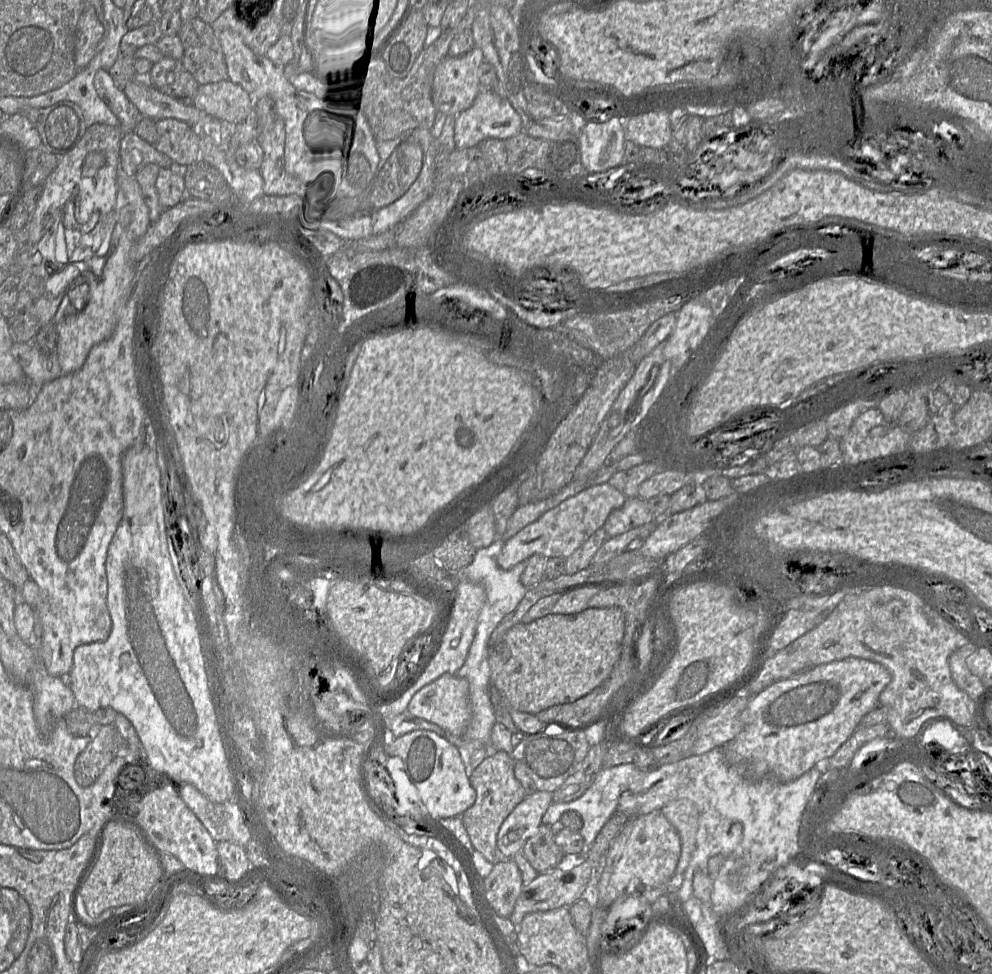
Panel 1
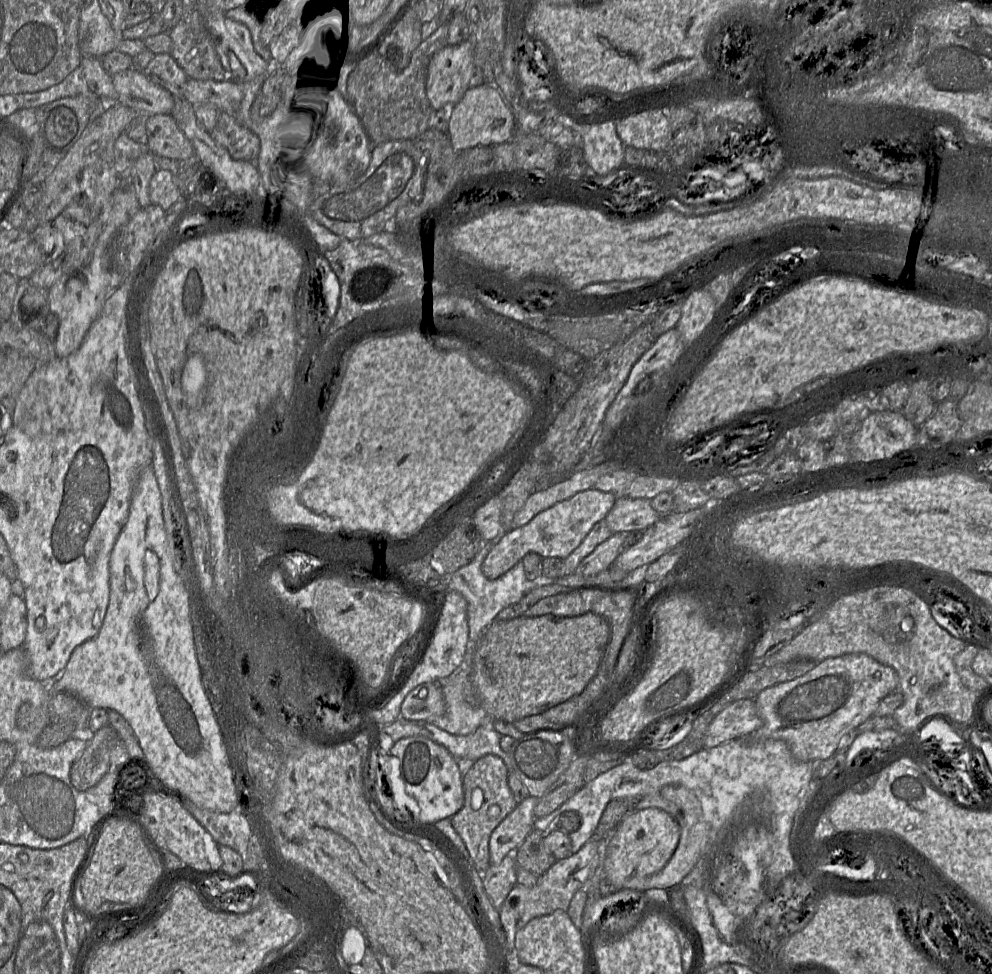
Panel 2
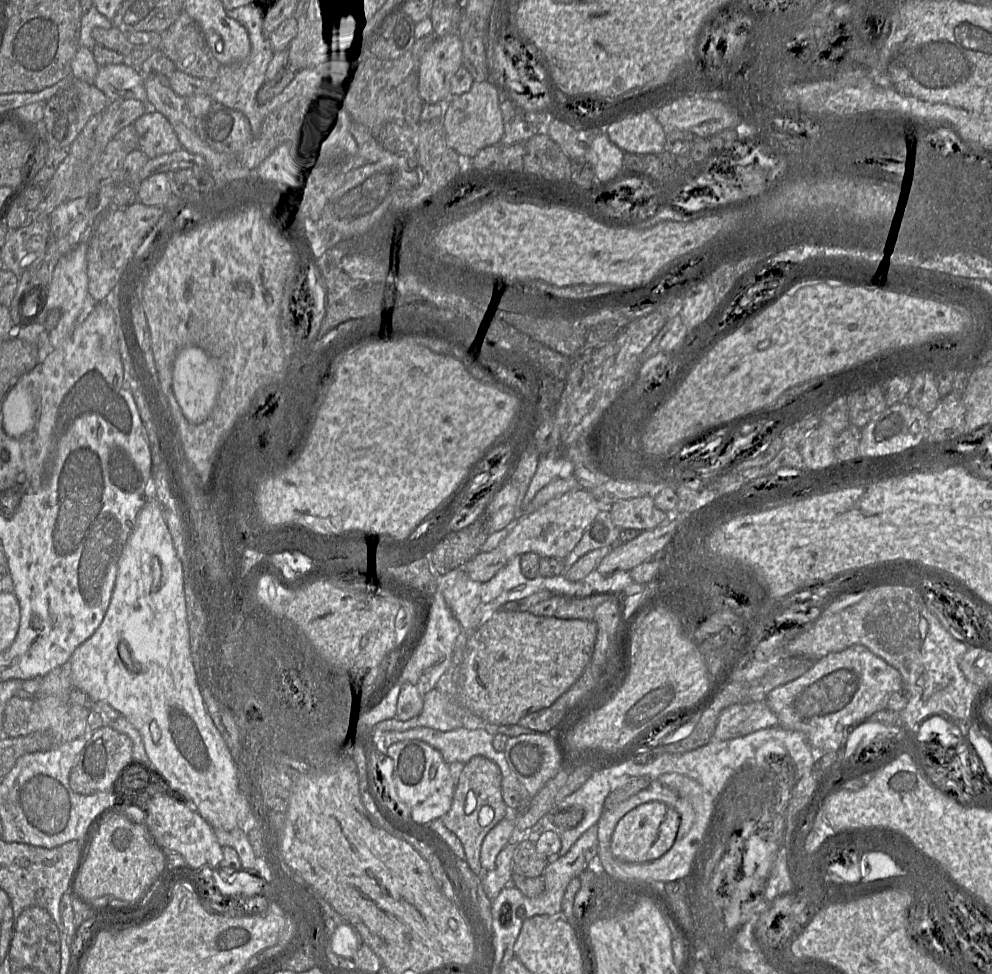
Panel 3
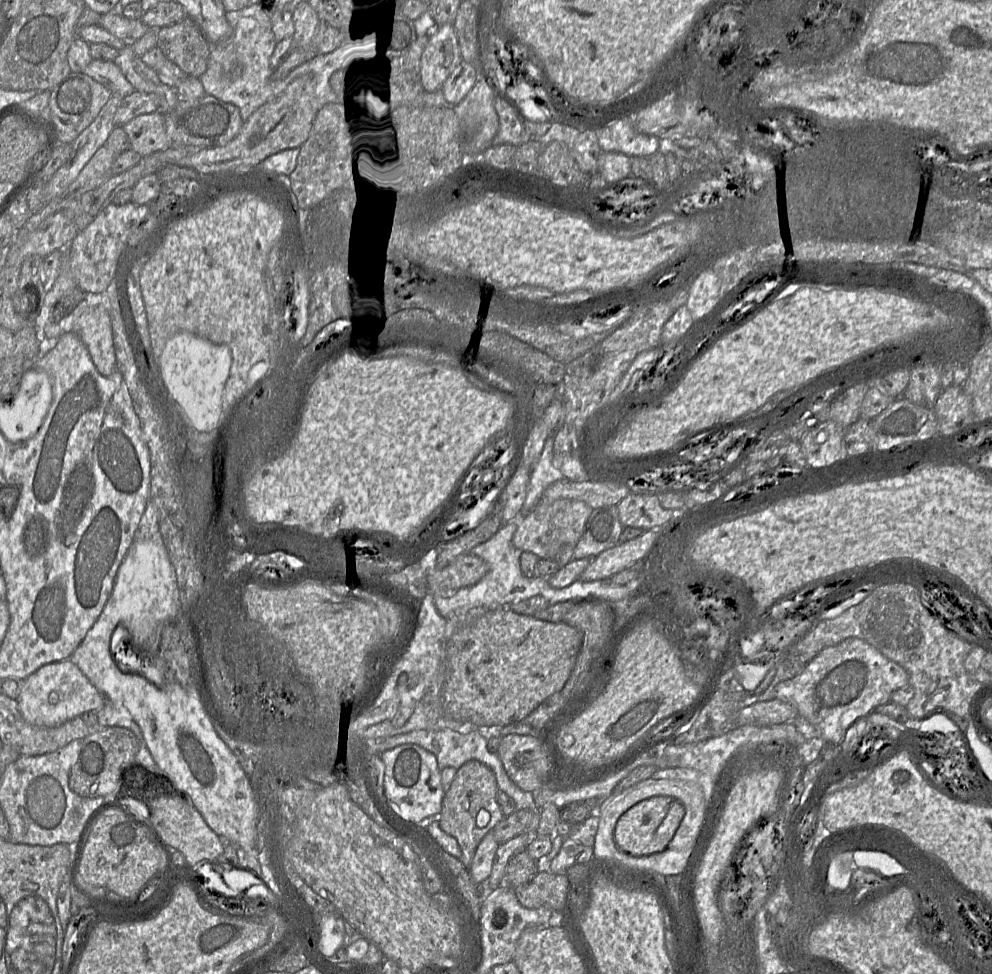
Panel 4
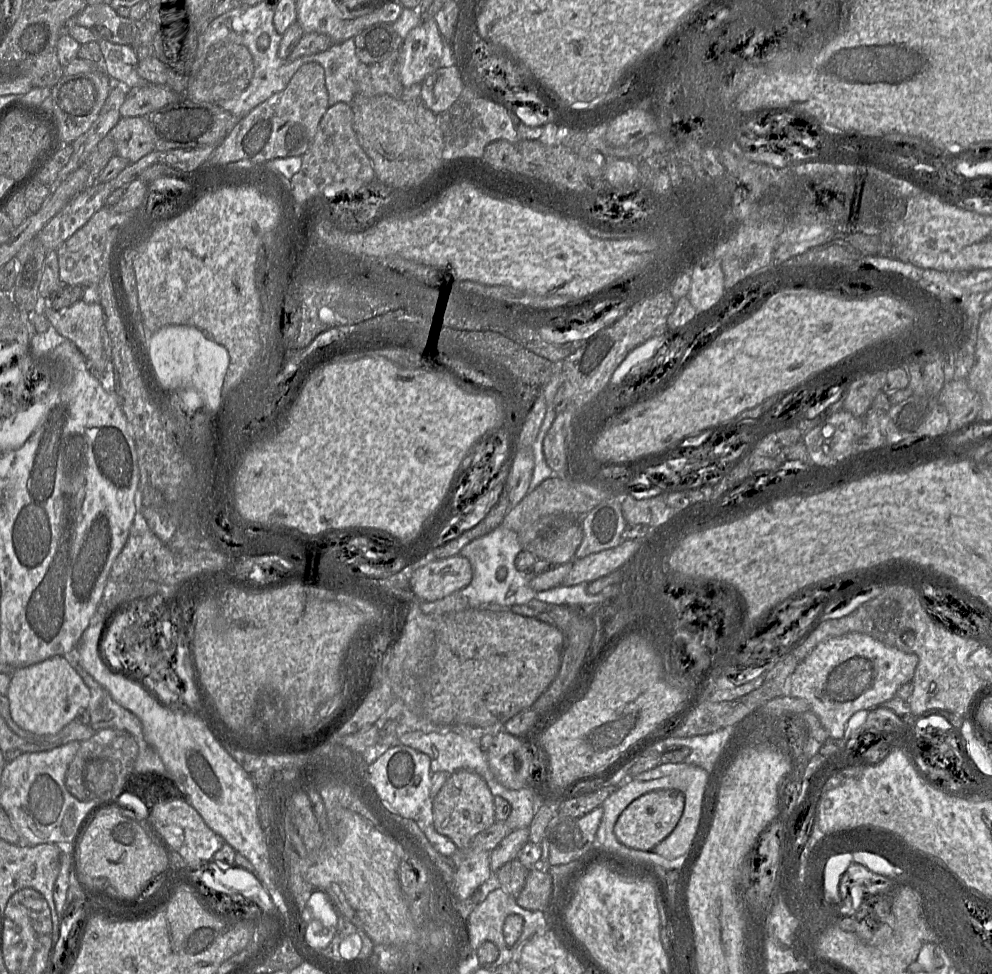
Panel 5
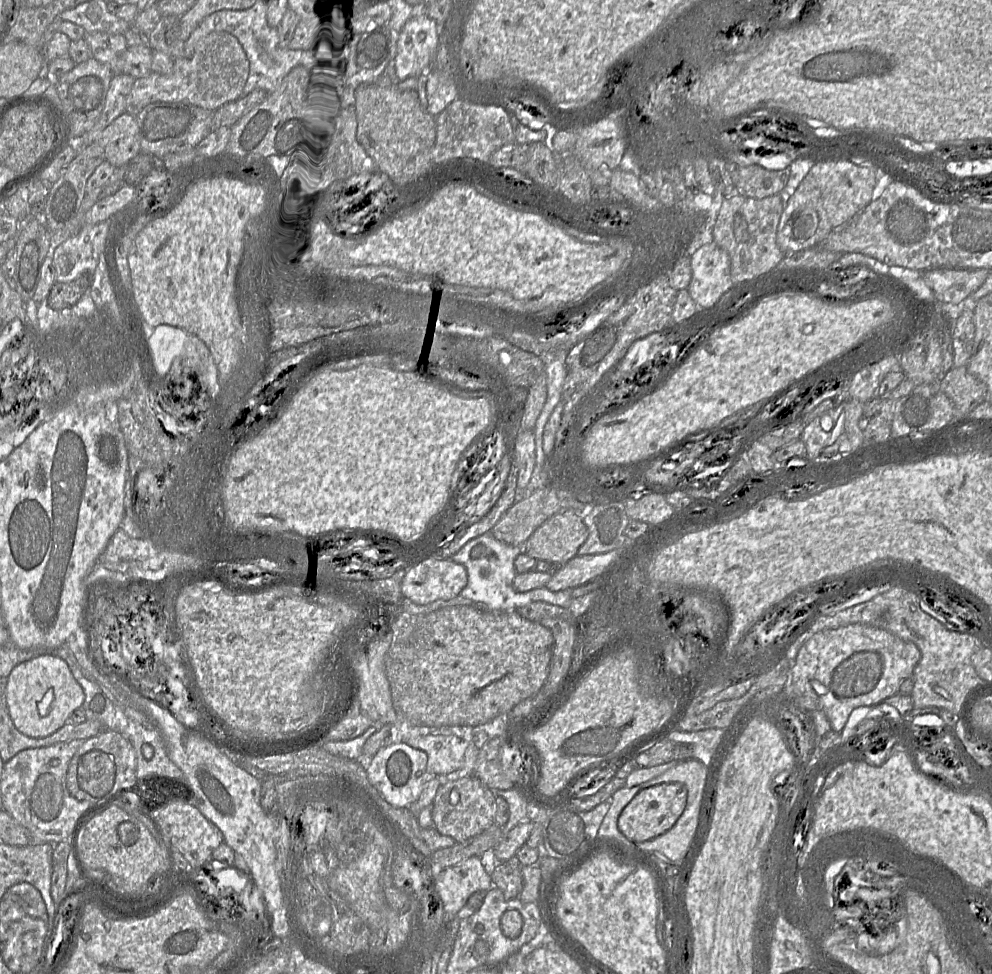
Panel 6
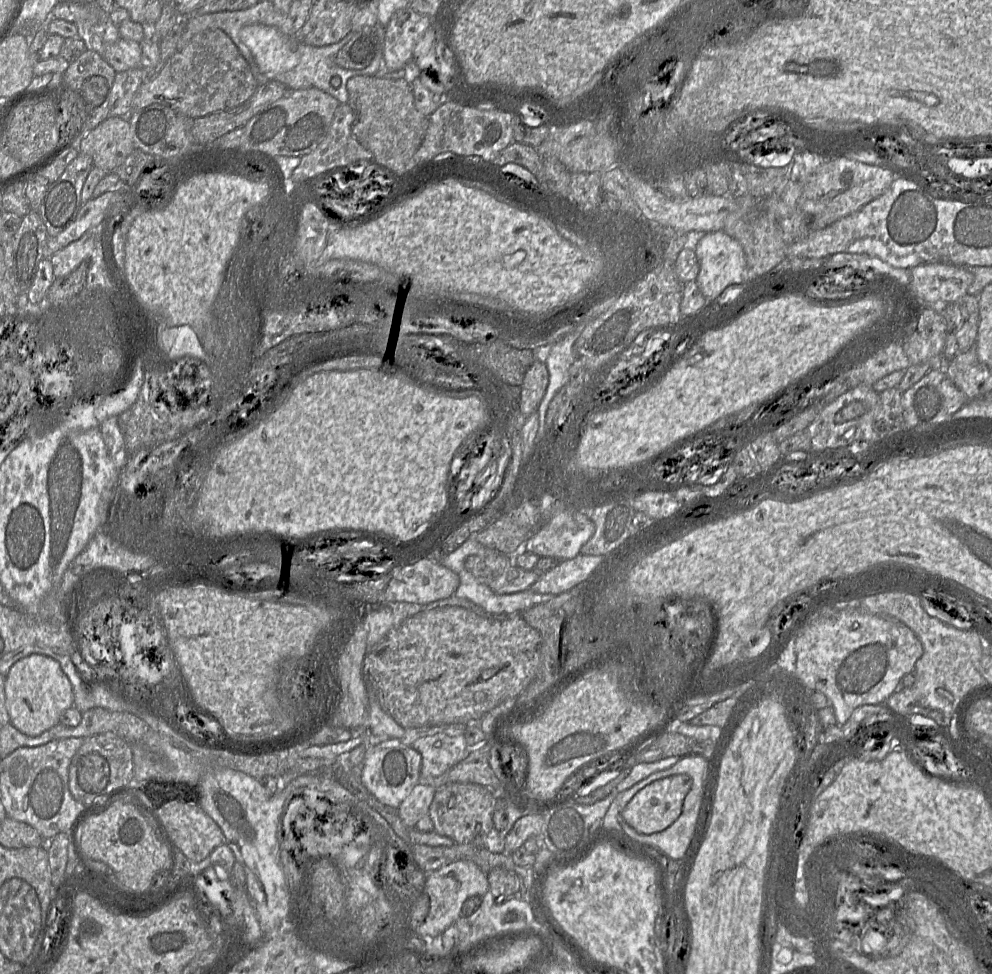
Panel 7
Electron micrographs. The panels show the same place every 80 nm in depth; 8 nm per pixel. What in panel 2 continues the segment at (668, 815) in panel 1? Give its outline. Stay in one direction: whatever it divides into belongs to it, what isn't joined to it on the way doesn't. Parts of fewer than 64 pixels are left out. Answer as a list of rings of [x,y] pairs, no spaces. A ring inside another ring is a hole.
[[[668,785],[663,787],[659,794],[644,795],[637,803],[635,809],[640,810],[648,807],[656,807],[672,815],[680,825],[681,835],[676,850],[661,871],[646,878],[633,878],[624,885],[624,888],[639,892],[652,888],[668,889],[673,886],[679,886],[683,878],[700,862],[702,854],[711,845],[707,842],[707,823],[705,822],[705,813],[700,800],[684,786]]]

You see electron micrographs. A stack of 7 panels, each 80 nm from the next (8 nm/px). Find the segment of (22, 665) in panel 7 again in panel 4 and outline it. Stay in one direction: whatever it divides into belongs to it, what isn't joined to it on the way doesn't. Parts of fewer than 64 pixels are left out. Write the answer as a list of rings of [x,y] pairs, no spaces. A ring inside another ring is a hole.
[[[71,659],[45,664],[22,680],[16,700],[26,722],[45,727],[56,727],[80,717],[83,713],[98,711],[104,706],[104,695]]]

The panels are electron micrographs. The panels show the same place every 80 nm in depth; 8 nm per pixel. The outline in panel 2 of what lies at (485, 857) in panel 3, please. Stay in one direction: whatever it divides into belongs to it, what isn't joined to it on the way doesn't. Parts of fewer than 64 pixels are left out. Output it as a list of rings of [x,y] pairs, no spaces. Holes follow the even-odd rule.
[[[526,797],[492,831],[489,838],[490,865],[498,865],[534,829],[534,807],[538,800],[539,797]]]

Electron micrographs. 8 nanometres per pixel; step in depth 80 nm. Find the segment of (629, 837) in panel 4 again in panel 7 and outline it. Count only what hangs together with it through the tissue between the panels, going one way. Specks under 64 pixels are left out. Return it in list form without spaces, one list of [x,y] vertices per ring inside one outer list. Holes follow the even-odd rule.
[[[686,774],[661,778],[638,791],[622,810],[624,821],[642,834],[660,832],[672,825],[682,814],[684,799],[692,786],[692,779]]]

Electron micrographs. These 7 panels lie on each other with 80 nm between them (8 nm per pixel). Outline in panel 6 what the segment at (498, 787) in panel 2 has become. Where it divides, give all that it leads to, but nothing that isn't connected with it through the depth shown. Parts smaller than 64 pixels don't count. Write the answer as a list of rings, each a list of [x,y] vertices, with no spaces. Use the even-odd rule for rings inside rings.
[[[465,776],[451,781],[442,781],[432,803],[432,819],[437,831],[464,841],[477,835],[495,822],[495,795],[478,777]]]

